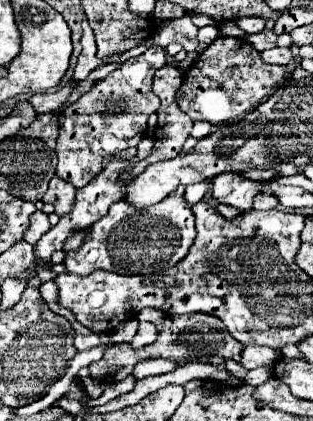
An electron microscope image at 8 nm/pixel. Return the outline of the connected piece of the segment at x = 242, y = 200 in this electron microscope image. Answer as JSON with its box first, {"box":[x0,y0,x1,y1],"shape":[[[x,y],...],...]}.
{"box":[212,172,262,212],"shape":[[[224,172],[212,180],[212,198],[220,204],[240,208],[242,212],[252,208],[252,198],[262,190],[262,184],[242,178],[240,174]]]}

